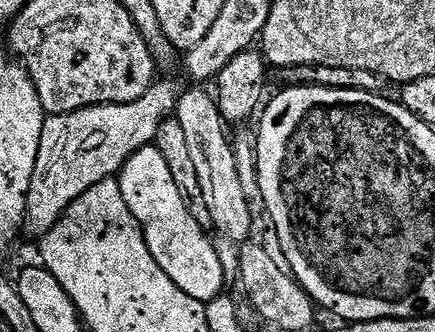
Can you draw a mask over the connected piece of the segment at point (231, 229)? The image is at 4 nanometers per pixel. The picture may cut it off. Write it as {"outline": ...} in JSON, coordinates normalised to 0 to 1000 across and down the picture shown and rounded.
{"outline":[[[448,256],[441,274],[430,274],[423,286],[418,277],[409,289],[398,346],[411,361],[416,392],[425,401],[425,428],[444,500],[453,506],[453,533],[462,542],[462,584],[471,590],[471,617],[480,617],[492,693],[503,693],[526,729],[559,738],[579,717],[577,623],[568,614],[572,578],[554,557],[540,449],[526,416],[526,383],[513,367],[497,289],[457,262],[464,259]]]}

